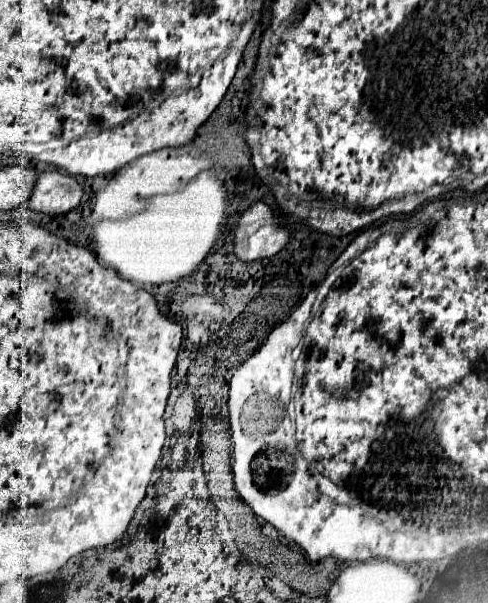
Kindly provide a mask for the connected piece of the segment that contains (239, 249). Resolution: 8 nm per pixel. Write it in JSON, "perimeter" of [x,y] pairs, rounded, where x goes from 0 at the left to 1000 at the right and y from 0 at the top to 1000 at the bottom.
{"perimeter":[[[537,333],[512,340],[488,363],[480,380],[480,423],[492,433],[533,433],[545,426],[561,426],[582,403],[590,403],[586,376],[574,376],[574,360]]]}

